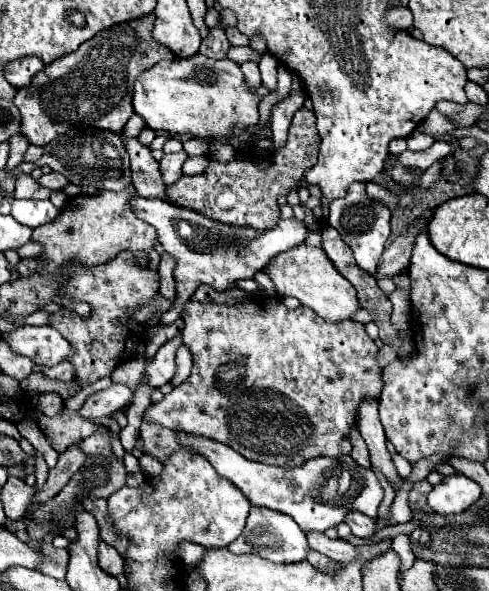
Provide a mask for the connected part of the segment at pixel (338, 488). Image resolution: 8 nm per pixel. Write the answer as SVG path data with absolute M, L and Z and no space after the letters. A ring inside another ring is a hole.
M175 432L175 434L179 444L205 456L211 462L211 466L217 470L217 474L231 480L247 496L251 504L283 512L291 516L303 530L325 532L327 528L341 524L345 520L345 514L351 510L359 510L371 518L377 518L377 508L383 500L383 488L373 470L357 466L351 456L311 458L297 468L277 468L251 462L233 448L213 442L211 438L187 432Z

